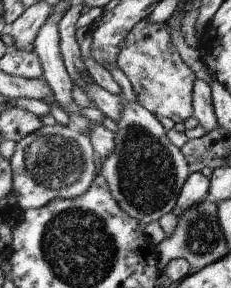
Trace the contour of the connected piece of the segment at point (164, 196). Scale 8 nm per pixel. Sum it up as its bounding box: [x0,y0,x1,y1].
[100,101,191,226]

